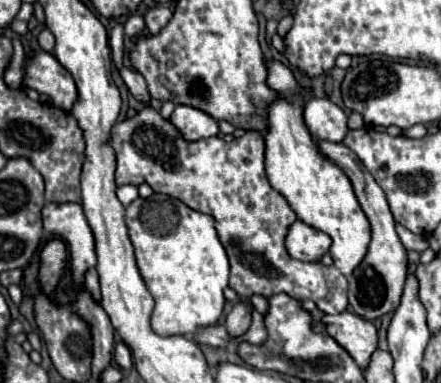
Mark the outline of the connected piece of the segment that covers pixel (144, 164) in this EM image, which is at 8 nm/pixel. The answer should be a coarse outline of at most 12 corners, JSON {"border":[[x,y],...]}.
{"border":[[146,105],[116,123],[116,185],[216,219],[242,299],[348,309],[334,265],[288,255],[296,221],[258,131],[188,143]]}

